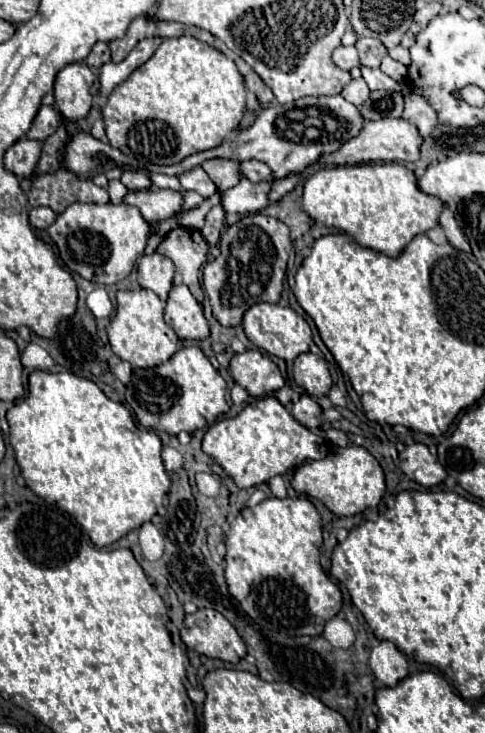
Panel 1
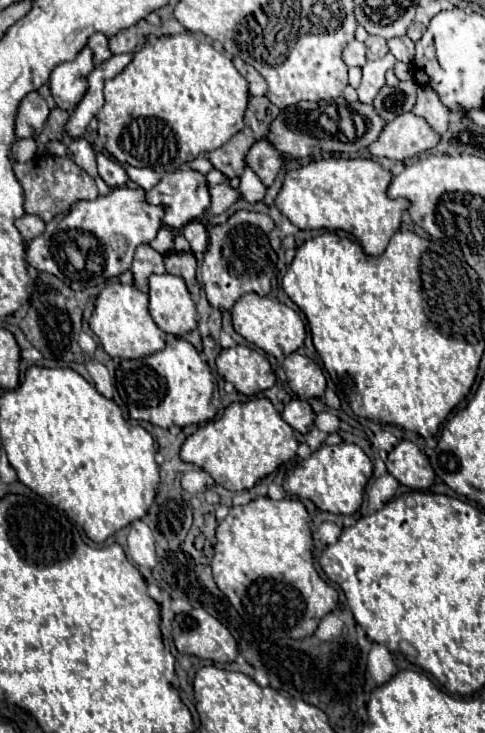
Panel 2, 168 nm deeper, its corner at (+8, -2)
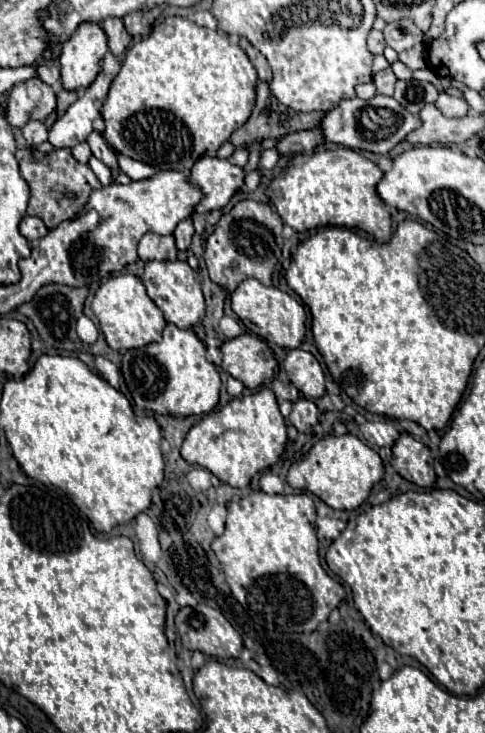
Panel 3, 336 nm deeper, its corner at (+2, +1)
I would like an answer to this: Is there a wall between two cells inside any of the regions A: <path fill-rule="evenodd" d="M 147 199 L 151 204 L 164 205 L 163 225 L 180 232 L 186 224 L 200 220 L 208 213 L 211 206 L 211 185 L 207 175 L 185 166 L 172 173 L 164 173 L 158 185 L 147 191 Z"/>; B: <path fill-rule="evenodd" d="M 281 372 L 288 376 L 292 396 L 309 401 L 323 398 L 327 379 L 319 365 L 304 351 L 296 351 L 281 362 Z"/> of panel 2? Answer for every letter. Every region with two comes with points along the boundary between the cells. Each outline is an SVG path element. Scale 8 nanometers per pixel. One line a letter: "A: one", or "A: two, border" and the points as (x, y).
A: one
B: one

